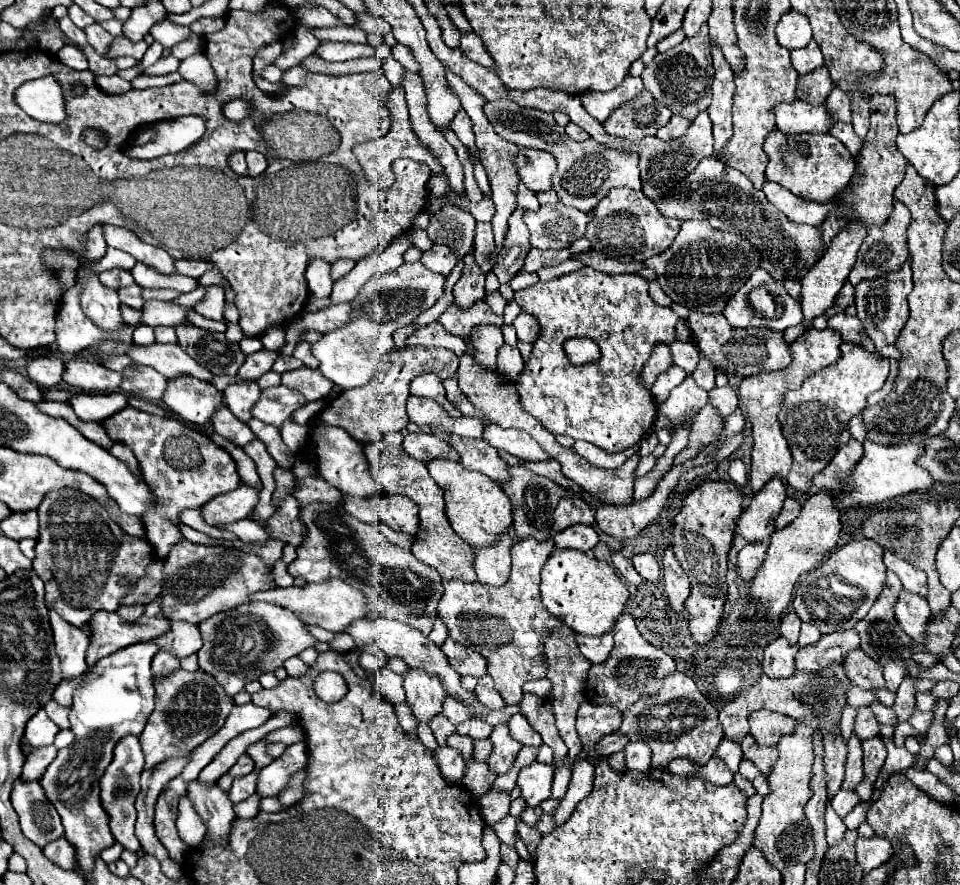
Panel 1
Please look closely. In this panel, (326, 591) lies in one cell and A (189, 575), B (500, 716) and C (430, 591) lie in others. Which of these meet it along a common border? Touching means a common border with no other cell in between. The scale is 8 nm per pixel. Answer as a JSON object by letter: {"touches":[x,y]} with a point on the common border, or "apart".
{"A":{"touches":[259,591]},"B":{"touches":[354,620]},"C":{"touches":[346,583]}}

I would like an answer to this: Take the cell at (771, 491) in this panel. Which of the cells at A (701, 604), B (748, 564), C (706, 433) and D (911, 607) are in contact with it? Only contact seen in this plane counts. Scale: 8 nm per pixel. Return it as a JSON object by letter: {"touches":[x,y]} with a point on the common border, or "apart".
{"A":{"touches":[735,523]},"B":{"touches":[758,542]},"C":"apart","D":"apart"}

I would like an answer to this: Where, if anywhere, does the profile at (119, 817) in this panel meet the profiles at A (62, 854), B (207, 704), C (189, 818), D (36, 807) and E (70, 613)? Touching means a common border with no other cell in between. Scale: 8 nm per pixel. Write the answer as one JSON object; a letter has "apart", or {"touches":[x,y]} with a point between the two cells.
{"A":"apart","B":{"touches":[142,752]},"C":"apart","D":"apart","E":"apart"}

